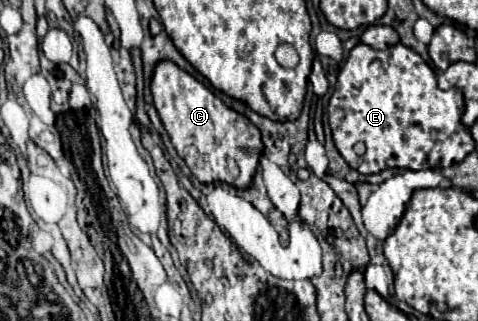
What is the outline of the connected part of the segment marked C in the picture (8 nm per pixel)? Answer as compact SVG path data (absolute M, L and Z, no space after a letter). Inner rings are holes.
M159 63L151 79L153 103L161 123L171 137L177 155L187 163L199 183L227 183L235 189L249 189L263 155L259 129L245 115L229 109L201 81L181 71L175 63ZM239 177L239 183L233 183Z

